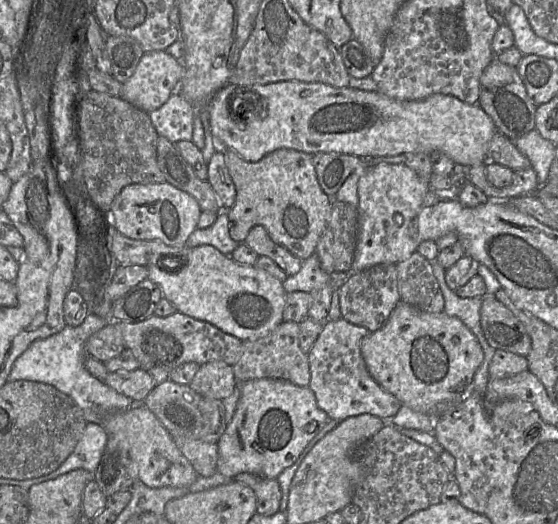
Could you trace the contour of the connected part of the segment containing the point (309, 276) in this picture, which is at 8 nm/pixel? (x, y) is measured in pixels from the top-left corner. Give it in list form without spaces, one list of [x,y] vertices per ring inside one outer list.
[[[314,252],[303,260],[302,267],[298,273],[287,276],[283,282],[286,293],[295,291],[311,292],[329,284],[332,273],[327,273],[320,267],[317,254]]]

